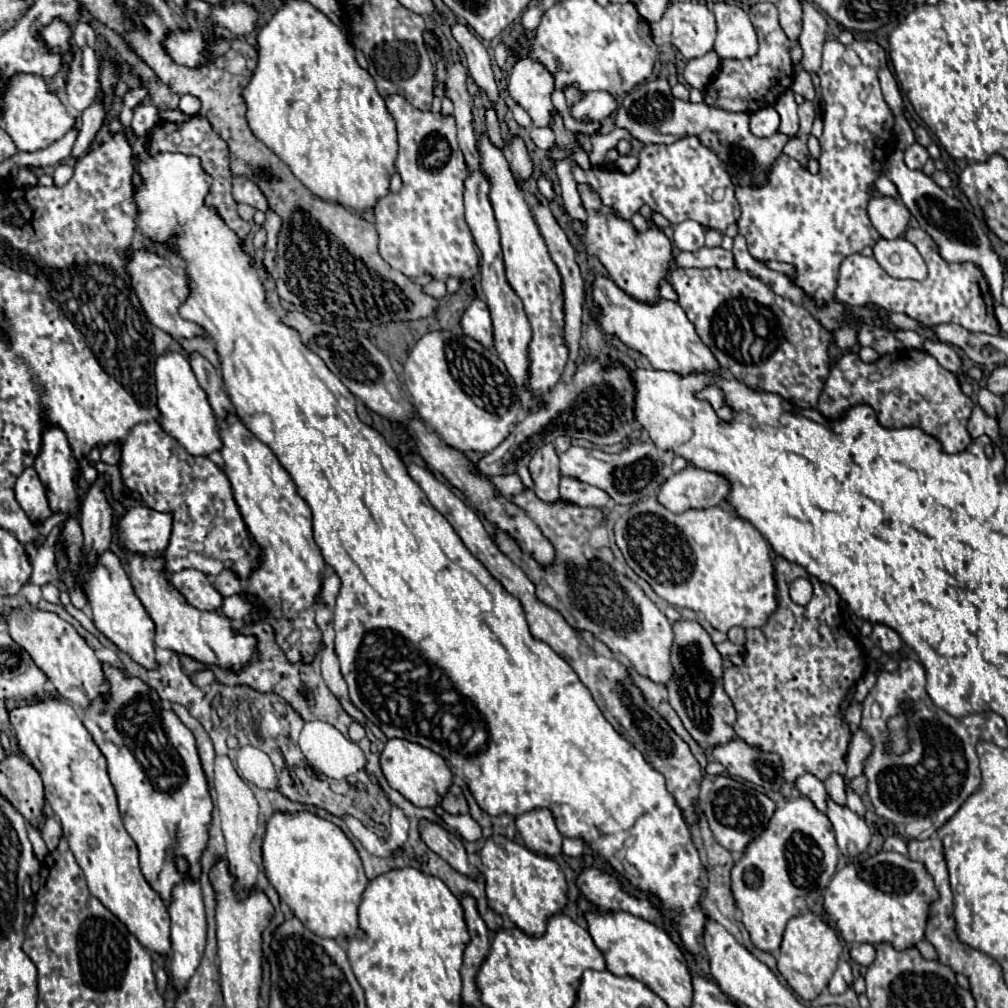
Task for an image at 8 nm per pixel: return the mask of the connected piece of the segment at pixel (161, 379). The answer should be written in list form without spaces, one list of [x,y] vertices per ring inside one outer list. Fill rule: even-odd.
[[[165,352],[155,364],[155,388],[157,388],[157,410],[161,412],[159,426],[175,438],[191,456],[209,456],[221,450],[221,436],[217,432],[217,420],[213,408],[207,402],[205,390],[197,384],[197,378],[189,366],[189,360],[181,352]]]

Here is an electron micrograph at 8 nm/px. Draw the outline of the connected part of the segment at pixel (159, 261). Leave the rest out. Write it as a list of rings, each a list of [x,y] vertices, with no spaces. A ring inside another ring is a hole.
[[[139,248],[139,250],[129,250],[125,270],[131,276],[131,288],[135,290],[137,298],[153,326],[165,330],[175,340],[203,336],[203,332],[199,332],[199,328],[195,328],[195,324],[191,324],[189,320],[183,320],[179,316],[179,300],[183,300],[183,296],[187,296],[187,280],[183,280],[183,264],[179,264],[173,258],[163,258],[155,252],[147,252],[147,250]]]

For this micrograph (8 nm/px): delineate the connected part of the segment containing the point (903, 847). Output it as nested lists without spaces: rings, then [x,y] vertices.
[[[887,836],[885,842],[883,842],[883,848],[899,852],[899,854],[907,854],[907,842],[903,838],[899,838],[899,836]]]

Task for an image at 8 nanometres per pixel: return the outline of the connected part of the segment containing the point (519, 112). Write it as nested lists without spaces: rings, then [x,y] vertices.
[[[513,104],[513,108],[511,108],[511,112],[513,112],[513,118],[515,118],[515,122],[521,126],[521,128],[529,128],[531,124],[533,124],[533,120],[529,118],[529,114],[521,108],[521,106],[517,106],[517,104]]]

